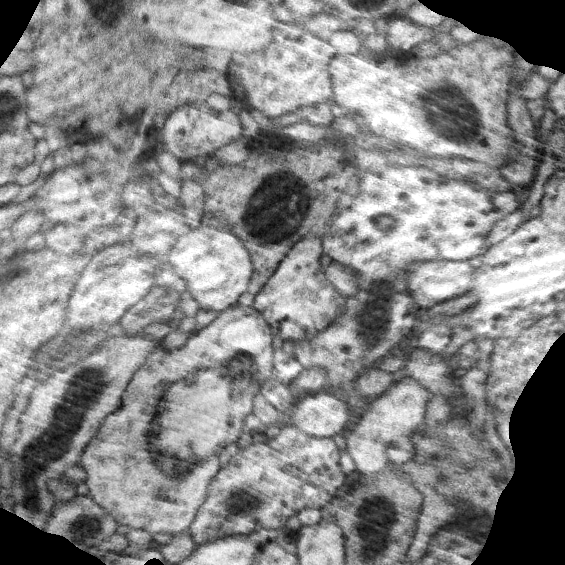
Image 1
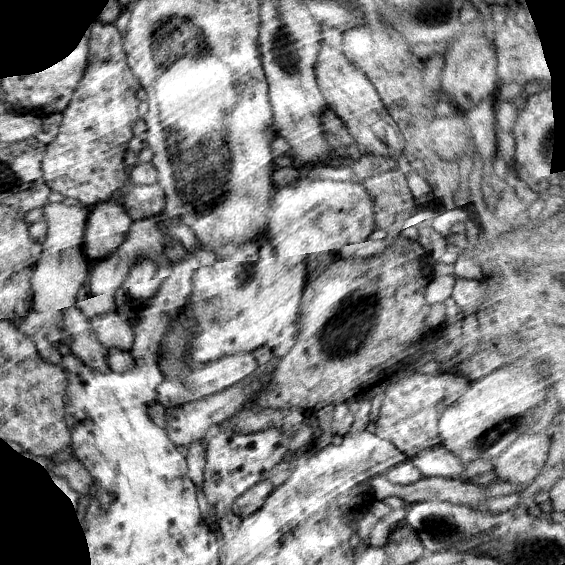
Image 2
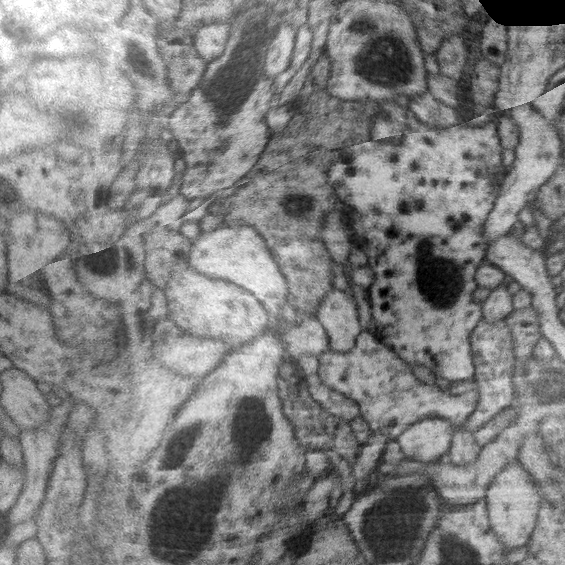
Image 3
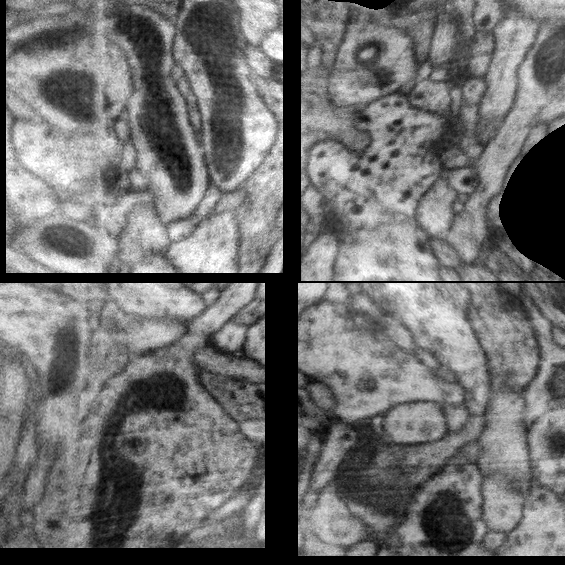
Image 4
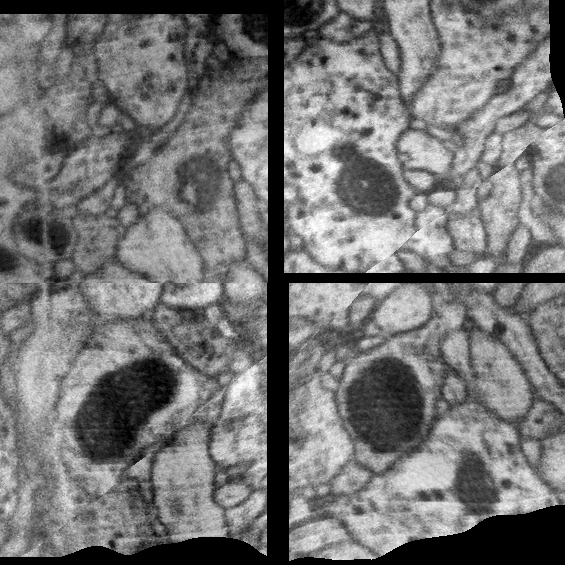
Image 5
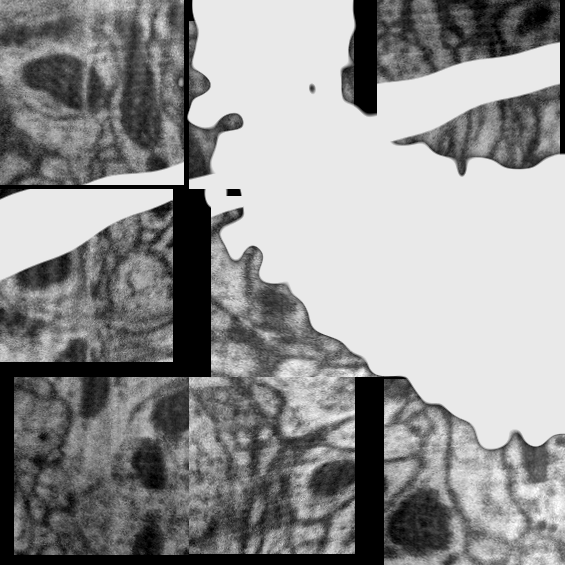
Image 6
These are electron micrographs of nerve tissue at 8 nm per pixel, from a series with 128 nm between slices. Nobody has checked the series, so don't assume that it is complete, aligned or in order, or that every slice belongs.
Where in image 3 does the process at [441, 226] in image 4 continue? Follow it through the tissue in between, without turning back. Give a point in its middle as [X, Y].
[538, 157]

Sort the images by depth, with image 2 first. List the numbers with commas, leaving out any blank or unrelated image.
2, 1, 5, 3, 4, 6

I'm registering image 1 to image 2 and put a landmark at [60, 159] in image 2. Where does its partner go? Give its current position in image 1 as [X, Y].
[320, 491]

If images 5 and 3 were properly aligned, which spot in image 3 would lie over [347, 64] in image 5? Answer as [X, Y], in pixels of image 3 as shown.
[459, 149]

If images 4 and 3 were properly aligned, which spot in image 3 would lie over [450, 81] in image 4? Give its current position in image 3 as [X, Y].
[457, 109]

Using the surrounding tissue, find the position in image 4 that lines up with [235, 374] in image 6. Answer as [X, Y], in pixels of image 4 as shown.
[193, 344]

